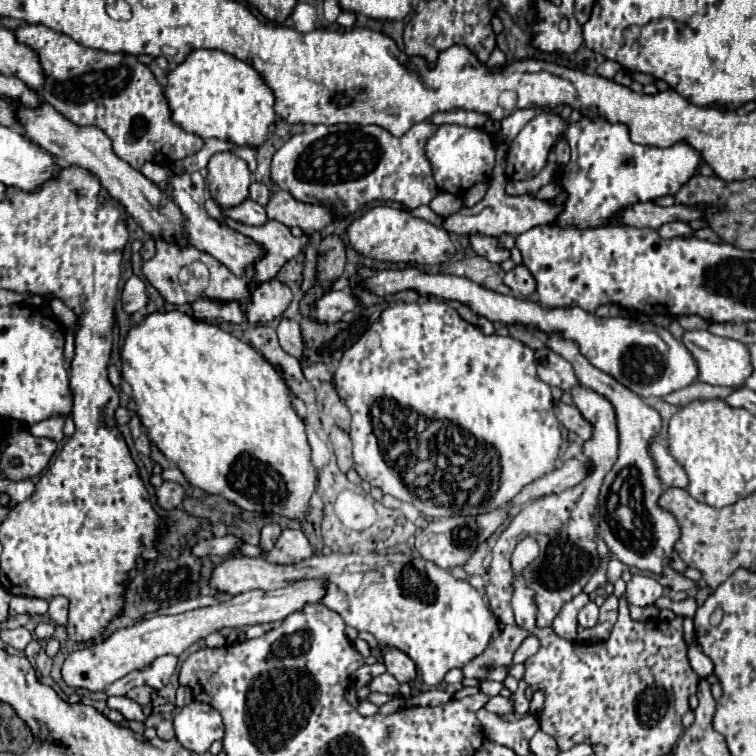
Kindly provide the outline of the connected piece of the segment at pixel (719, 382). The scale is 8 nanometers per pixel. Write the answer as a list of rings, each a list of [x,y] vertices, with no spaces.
[[[685,330],[681,336],[681,342],[689,348],[689,352],[693,352],[693,358],[697,360],[697,366],[699,366],[701,382],[707,382],[713,386],[737,388],[745,382],[745,376],[749,376],[749,372],[753,372],[749,350],[745,344],[741,344],[737,340],[715,336],[709,330]]]

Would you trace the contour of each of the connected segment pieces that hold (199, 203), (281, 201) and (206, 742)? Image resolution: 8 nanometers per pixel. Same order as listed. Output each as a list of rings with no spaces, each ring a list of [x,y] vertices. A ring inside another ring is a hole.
[[[185,172],[181,176],[169,176],[169,186],[171,186],[171,192],[167,196],[181,208],[181,214],[185,220],[185,238],[191,246],[195,246],[201,252],[211,254],[237,276],[241,276],[245,272],[245,266],[253,264],[255,260],[259,260],[263,256],[263,250],[257,244],[253,244],[253,240],[249,240],[247,236],[235,232],[227,226],[221,226],[217,220],[213,220],[207,214],[203,176],[199,172],[191,172],[191,174]]]
[[[277,190],[271,194],[265,210],[267,210],[267,218],[273,218],[289,228],[299,226],[307,234],[323,230],[333,220],[329,208],[301,204],[301,202],[293,200],[293,196],[289,196],[289,192],[283,192],[283,190]]]
[[[191,702],[177,710],[173,724],[181,746],[195,754],[205,754],[215,740],[225,736],[221,714],[203,702]]]

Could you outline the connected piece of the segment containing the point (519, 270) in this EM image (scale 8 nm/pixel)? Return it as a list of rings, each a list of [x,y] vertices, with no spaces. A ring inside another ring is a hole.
[[[523,264],[513,268],[511,272],[507,272],[503,282],[515,292],[515,296],[525,296],[525,298],[533,298],[535,296],[537,282],[535,282],[531,272]]]

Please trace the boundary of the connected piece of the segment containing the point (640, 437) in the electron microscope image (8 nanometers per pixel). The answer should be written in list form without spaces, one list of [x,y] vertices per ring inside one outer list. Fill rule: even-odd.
[[[551,334],[549,340],[547,340],[547,346],[553,352],[561,354],[567,362],[571,362],[573,370],[575,370],[575,376],[579,378],[579,384],[597,392],[597,394],[603,394],[613,404],[615,414],[617,414],[619,458],[613,464],[611,472],[605,476],[603,486],[601,486],[601,494],[599,494],[599,518],[601,518],[599,526],[603,530],[603,540],[607,542],[611,554],[619,562],[623,562],[627,566],[635,566],[639,570],[653,572],[653,574],[663,574],[663,570],[671,564],[671,554],[675,552],[675,544],[679,542],[681,530],[679,530],[677,518],[657,504],[659,496],[665,492],[665,486],[657,476],[657,466],[655,466],[655,460],[649,452],[649,446],[661,430],[659,412],[655,408],[651,408],[649,404],[645,404],[645,400],[639,394],[625,388],[613,376],[609,376],[609,374],[597,370],[595,366],[591,366],[589,360],[585,360],[585,356],[581,356],[579,348],[571,340],[563,340],[561,336]],[[617,506],[629,506],[635,512],[635,516],[643,518],[643,522],[649,528],[645,532],[641,532],[641,536],[635,536],[635,534],[627,532],[611,516],[611,512]]]

